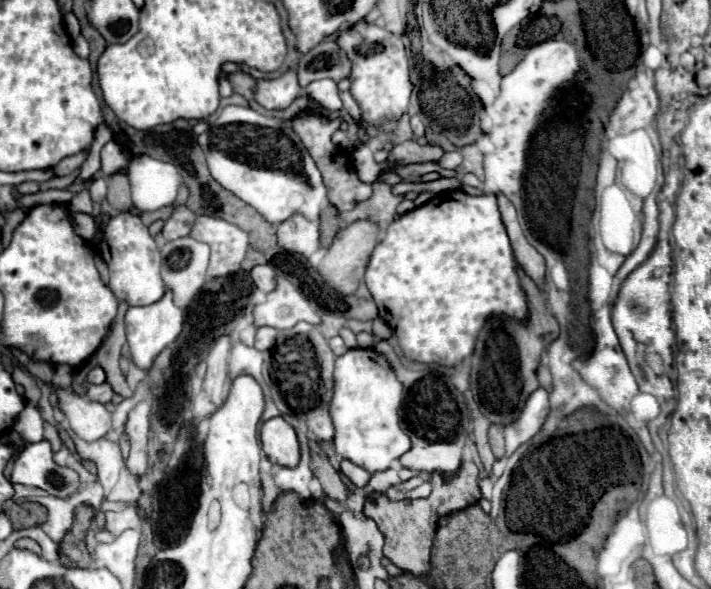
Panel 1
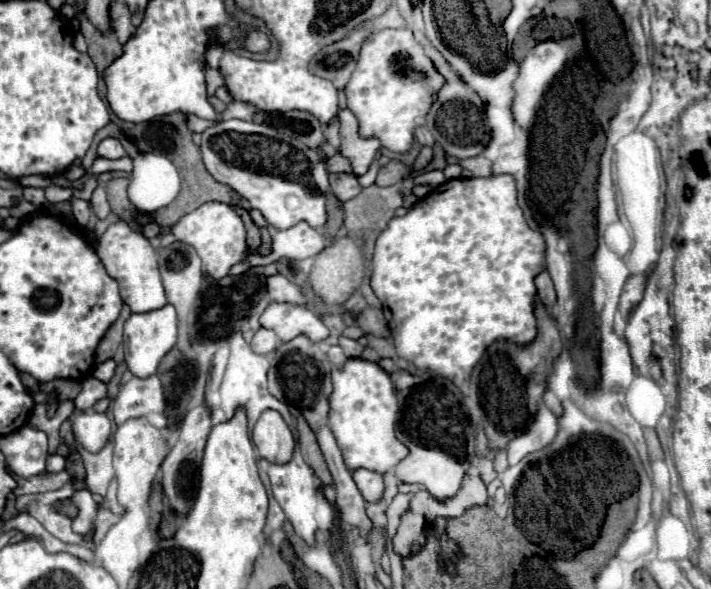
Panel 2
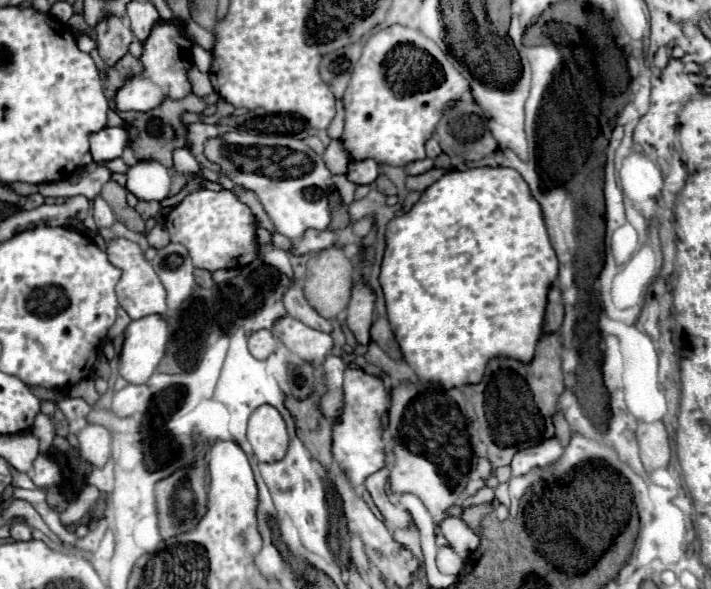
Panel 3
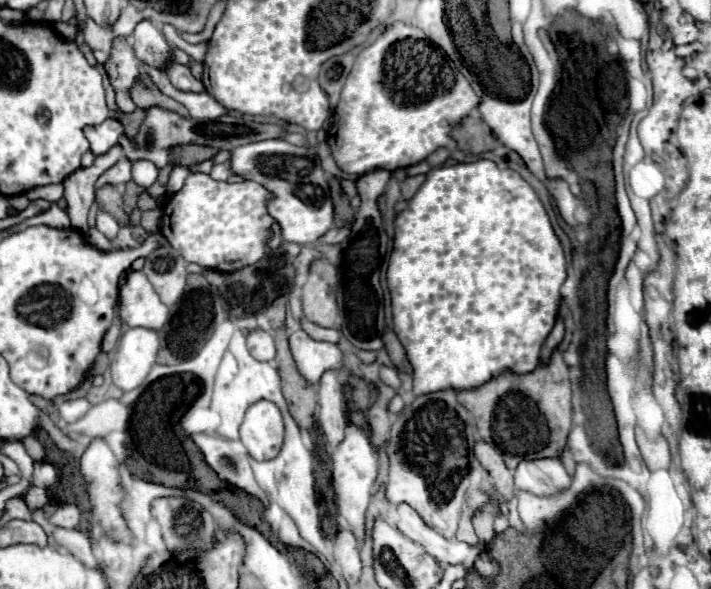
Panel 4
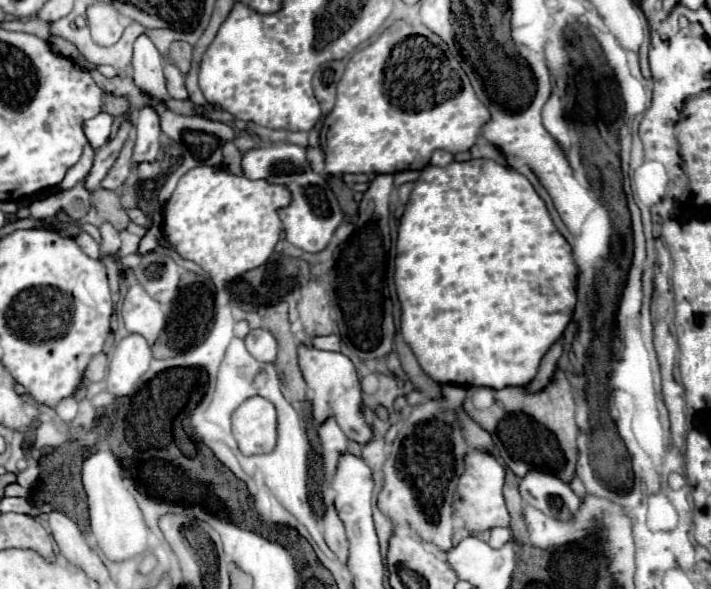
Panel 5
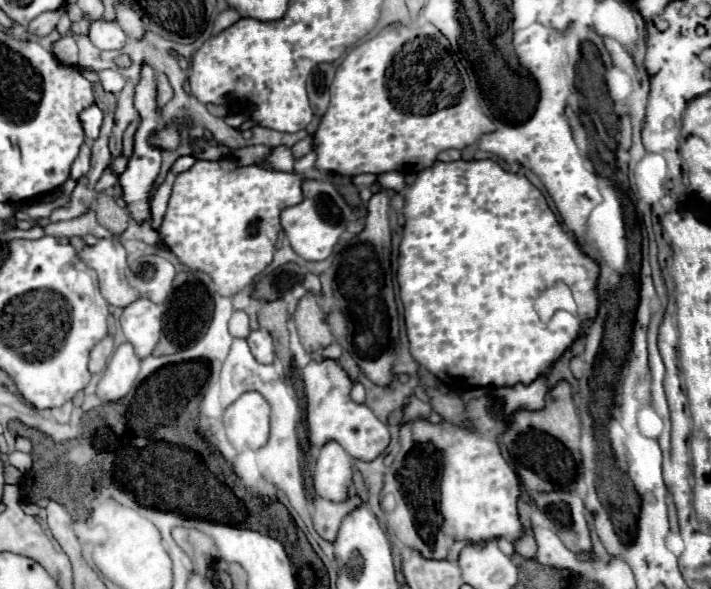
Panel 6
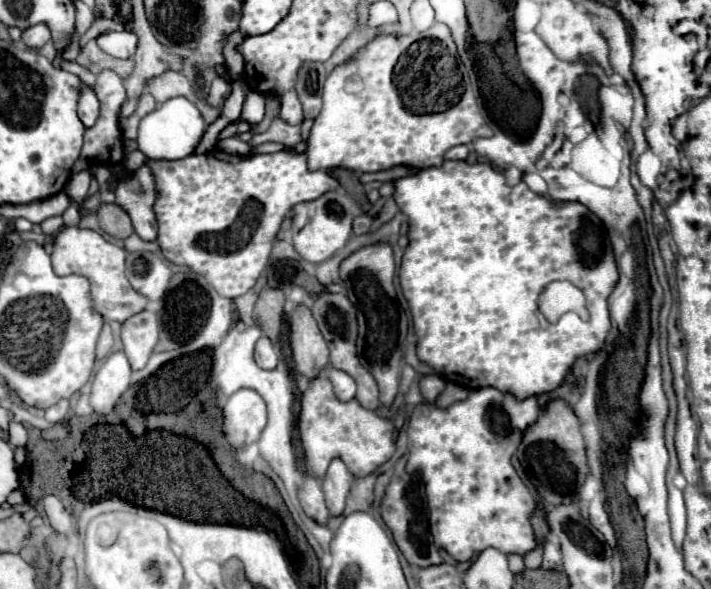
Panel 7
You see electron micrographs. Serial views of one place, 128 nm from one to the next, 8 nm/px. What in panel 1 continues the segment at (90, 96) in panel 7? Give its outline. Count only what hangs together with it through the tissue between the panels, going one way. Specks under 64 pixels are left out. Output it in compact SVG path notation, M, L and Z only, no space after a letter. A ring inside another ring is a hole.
M112 140L102 148L102 174L104 176L112 176L120 170L126 170L128 162L130 162L130 158L118 142Z

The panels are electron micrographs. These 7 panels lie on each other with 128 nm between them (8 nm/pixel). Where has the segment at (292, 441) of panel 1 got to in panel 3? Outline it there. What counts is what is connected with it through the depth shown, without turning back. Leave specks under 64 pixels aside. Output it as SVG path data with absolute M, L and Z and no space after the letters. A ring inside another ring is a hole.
M264 404L252 412L248 422L248 442L260 462L278 462L288 450L286 424L276 408Z

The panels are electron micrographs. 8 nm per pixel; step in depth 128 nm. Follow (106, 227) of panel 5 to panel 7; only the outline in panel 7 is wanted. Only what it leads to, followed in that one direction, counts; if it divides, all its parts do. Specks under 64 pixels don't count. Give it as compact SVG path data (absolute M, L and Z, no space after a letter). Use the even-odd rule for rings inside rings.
M64 228L56 240L52 250L52 266L58 276L66 274L82 274L88 276L92 286L92 298L96 304L96 310L106 320L124 322L128 316L134 316L136 312L142 312L146 308L146 298L140 296L128 282L124 274L124 260L126 250L120 246L114 246L112 242L104 240L94 230L82 230L82 228Z

